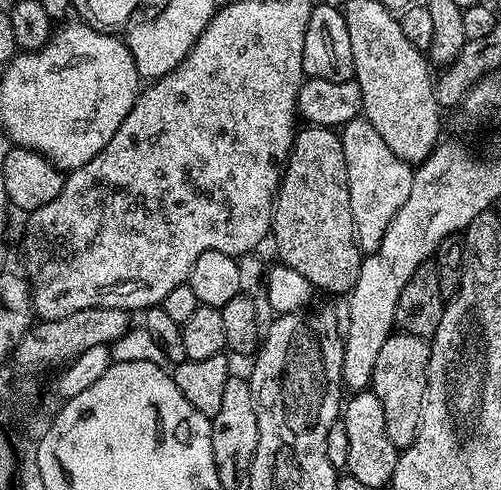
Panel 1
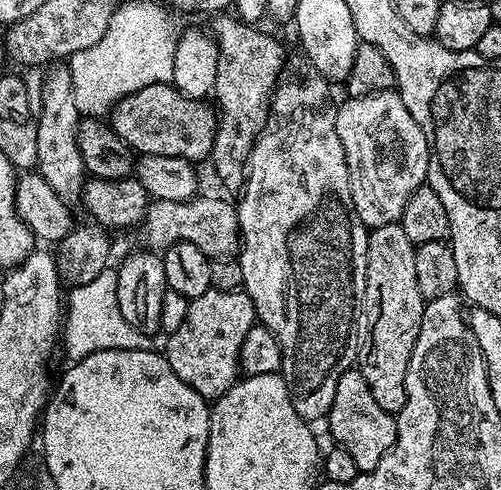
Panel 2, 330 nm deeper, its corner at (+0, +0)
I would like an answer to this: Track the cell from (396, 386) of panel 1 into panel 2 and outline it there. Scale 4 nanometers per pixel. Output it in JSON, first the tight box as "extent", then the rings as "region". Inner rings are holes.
{"extent":[356,222,426,414],"region":[[[398,222],[369,231],[366,294],[358,313],[356,336],[360,339],[360,347],[356,349],[356,359],[362,378],[366,378],[366,386],[370,386],[370,394],[374,394],[378,406],[393,414],[399,414],[402,406],[406,406],[406,366],[410,366],[410,354],[414,354],[414,342],[422,326],[426,303],[418,290],[418,278],[414,275],[415,253],[416,245],[406,238],[406,230],[402,230]]]}

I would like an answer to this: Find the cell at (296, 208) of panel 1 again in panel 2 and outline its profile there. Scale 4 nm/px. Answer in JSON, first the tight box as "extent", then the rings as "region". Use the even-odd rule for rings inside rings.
{"extent":[210,14,284,190],"region":[[[220,14],[215,17],[216,20],[210,25],[210,31],[216,38],[216,45],[218,46],[218,78],[216,79],[216,86],[214,89],[214,107],[218,113],[216,117],[216,133],[214,134],[214,146],[212,147],[212,155],[210,157],[210,165],[216,171],[216,176],[225,184],[228,188],[236,188],[235,190],[243,189],[244,177],[246,175],[246,165],[248,162],[248,156],[252,152],[252,147],[256,141],[256,136],[260,133],[262,122],[268,118],[268,110],[272,107],[272,94],[276,90],[277,84],[282,79],[282,73],[280,71],[284,68],[284,48],[271,36],[268,32],[259,32],[259,27],[253,26],[251,23],[245,23],[241,19],[232,14]]]}

